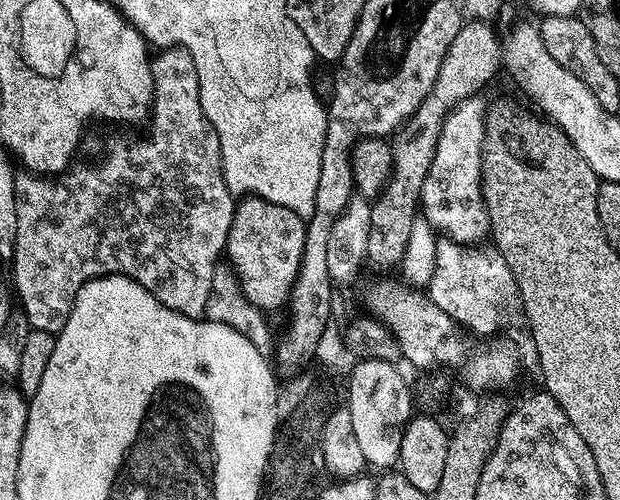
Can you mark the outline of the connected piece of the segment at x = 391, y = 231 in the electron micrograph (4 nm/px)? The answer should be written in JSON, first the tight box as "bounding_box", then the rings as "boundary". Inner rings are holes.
{"bounding_box":[366,18,502,268],"boundary":[[[477,18],[467,19],[465,23],[463,23],[460,34],[456,34],[456,38],[452,38],[452,46],[448,46],[448,54],[444,54],[444,62],[440,62],[440,74],[436,74],[436,82],[432,86],[432,90],[428,94],[428,98],[424,98],[424,102],[420,102],[420,106],[417,108],[417,110],[413,112],[413,114],[410,116],[410,119],[407,120],[406,123],[398,129],[396,135],[393,137],[392,147],[394,150],[394,165],[392,166],[390,181],[386,183],[386,188],[384,191],[382,191],[382,193],[380,193],[379,196],[372,201],[370,206],[370,229],[368,230],[368,250],[366,251],[366,258],[371,265],[373,263],[379,264],[379,266],[382,268],[390,268],[393,266],[393,264],[394,267],[401,265],[402,259],[404,258],[404,249],[408,246],[408,237],[412,235],[414,222],[415,220],[419,219],[420,216],[420,201],[422,198],[424,178],[428,178],[428,170],[434,161],[434,155],[436,154],[436,144],[442,134],[442,127],[446,124],[447,116],[449,116],[450,113],[455,111],[455,109],[457,109],[459,106],[462,106],[458,104],[464,103],[465,100],[469,98],[469,96],[476,95],[477,92],[480,91],[481,88],[484,87],[485,84],[488,83],[494,75],[497,74],[497,72],[500,72],[500,69],[502,68],[502,45],[500,43],[500,36],[497,31],[494,33],[490,27],[491,25],[487,23],[487,21]]]}

